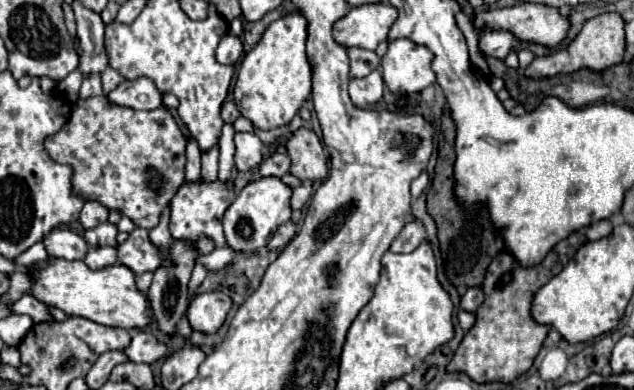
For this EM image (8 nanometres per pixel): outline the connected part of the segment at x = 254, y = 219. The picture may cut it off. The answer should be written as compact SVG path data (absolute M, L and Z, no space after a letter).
M260 178L248 182L244 190L236 196L236 200L230 204L222 220L228 246L236 252L256 252L260 248L266 248L276 228L290 220L290 196L292 190L280 178Z

